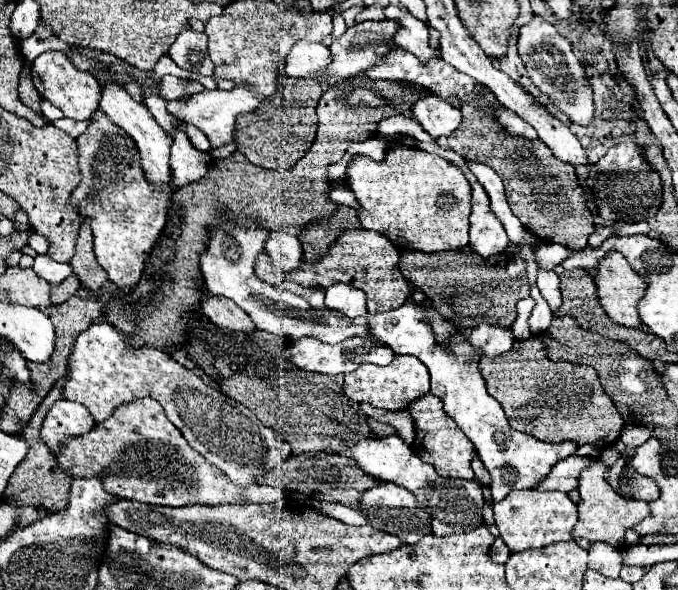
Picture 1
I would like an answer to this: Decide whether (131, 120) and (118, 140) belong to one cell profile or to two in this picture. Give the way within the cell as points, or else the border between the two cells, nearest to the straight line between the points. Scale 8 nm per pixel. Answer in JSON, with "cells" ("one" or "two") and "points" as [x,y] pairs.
{"cells":"two","points":[[99,110],[108,115],[111,121],[116,123],[116,126],[124,129],[127,135],[130,135],[135,140],[144,171]]}

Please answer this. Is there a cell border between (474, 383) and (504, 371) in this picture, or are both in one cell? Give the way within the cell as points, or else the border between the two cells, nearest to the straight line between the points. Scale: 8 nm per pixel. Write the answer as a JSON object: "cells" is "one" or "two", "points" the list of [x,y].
{"cells":"two","points":[[483,356],[479,367],[486,381],[487,393],[490,393],[499,401],[509,423],[513,427]]}

